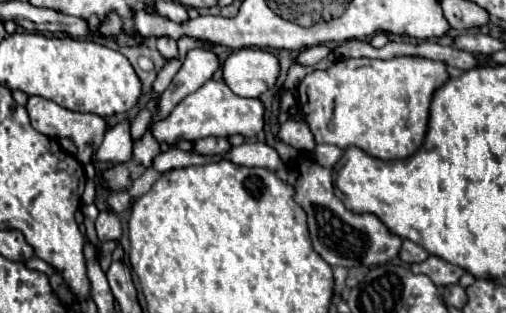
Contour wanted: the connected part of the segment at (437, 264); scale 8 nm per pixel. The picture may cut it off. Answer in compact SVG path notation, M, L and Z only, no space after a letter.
M431 255L427 261L423 261L423 263L419 263L419 265L417 265L417 263L411 265L411 271L427 275L437 287L455 285L455 283L459 283L461 275L465 273L461 267L451 265L451 263L447 263L447 261L439 259L439 257L435 257L435 255Z

